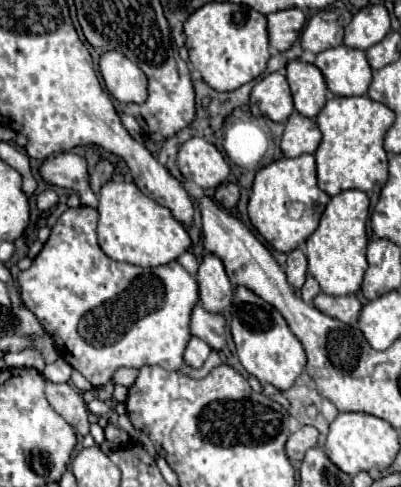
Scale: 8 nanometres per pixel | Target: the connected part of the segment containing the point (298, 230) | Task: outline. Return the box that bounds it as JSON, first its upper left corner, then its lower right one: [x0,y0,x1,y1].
[248,154,330,252]

